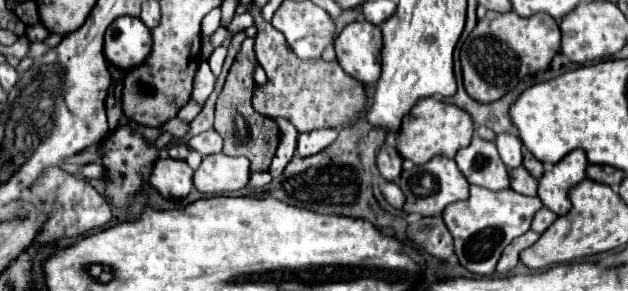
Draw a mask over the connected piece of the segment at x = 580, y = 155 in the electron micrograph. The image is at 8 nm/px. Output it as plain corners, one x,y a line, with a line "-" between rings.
577,149
565,155
557,165
547,167
539,179
537,191
543,205
557,215
565,215
571,209
569,189
585,179
587,165
589,163
585,159
585,151

